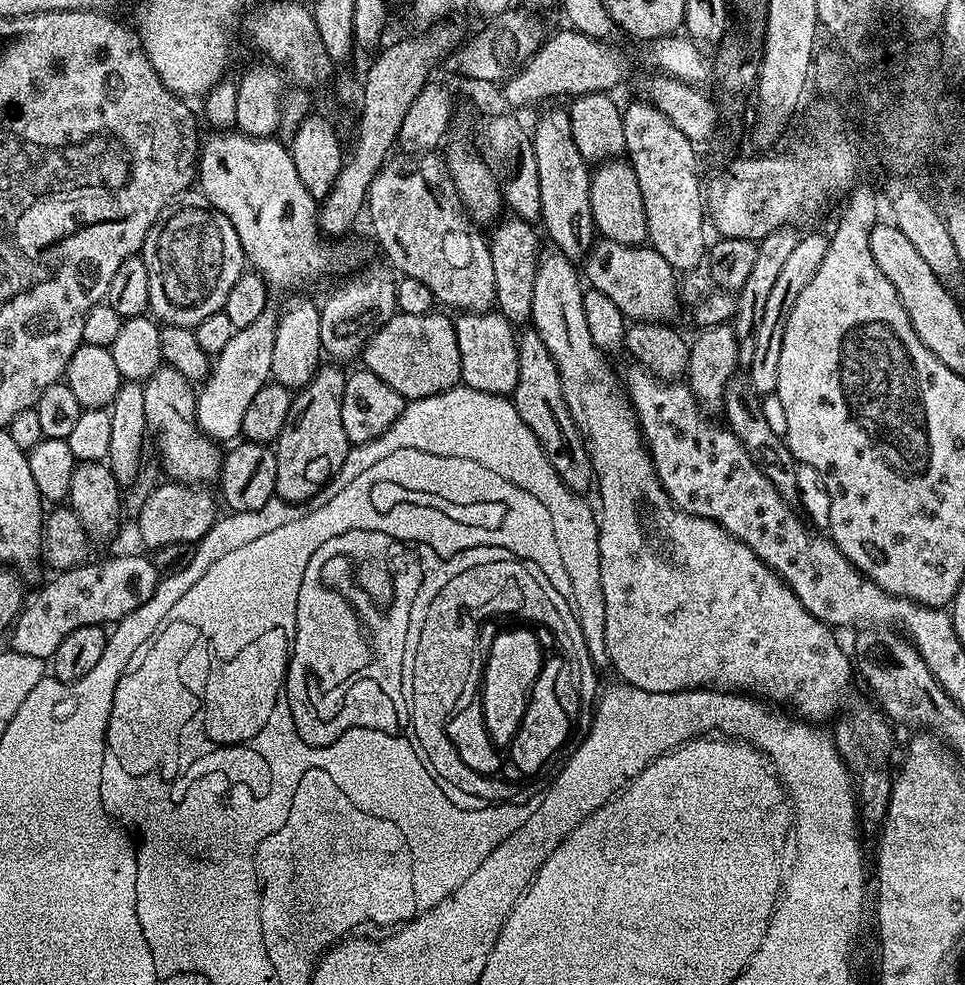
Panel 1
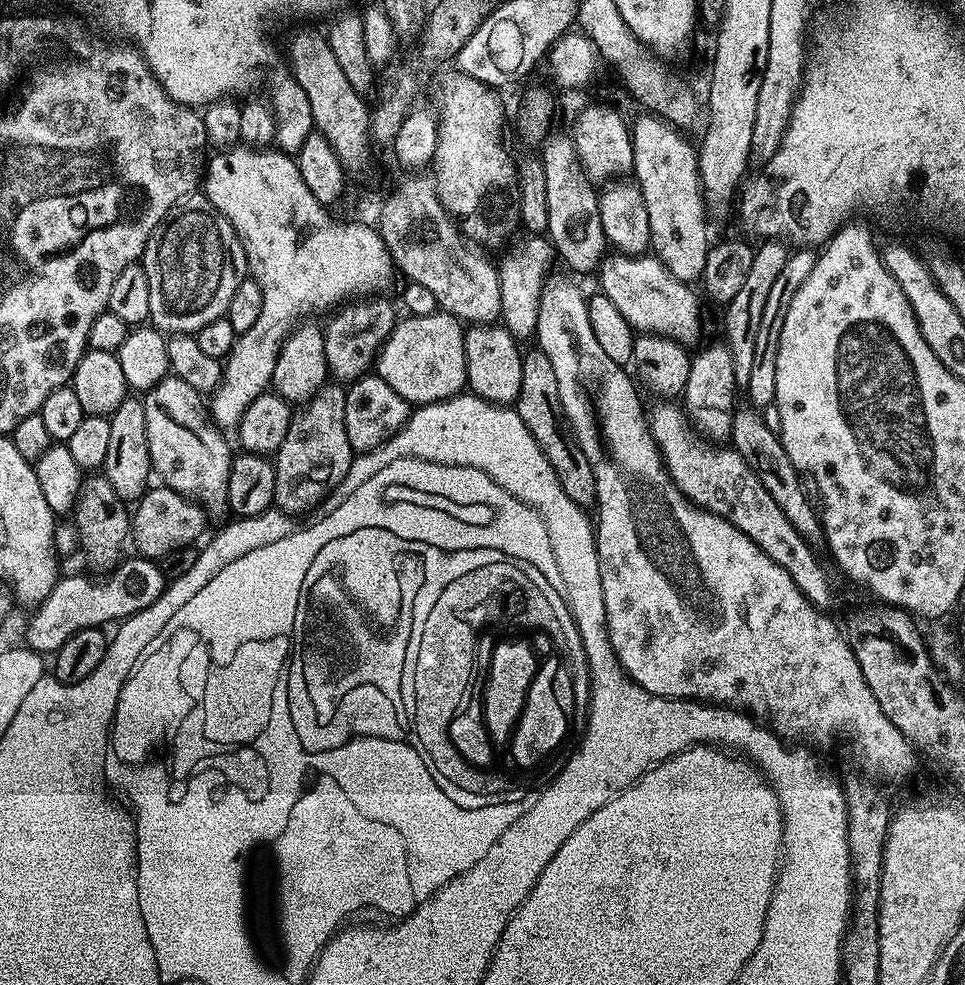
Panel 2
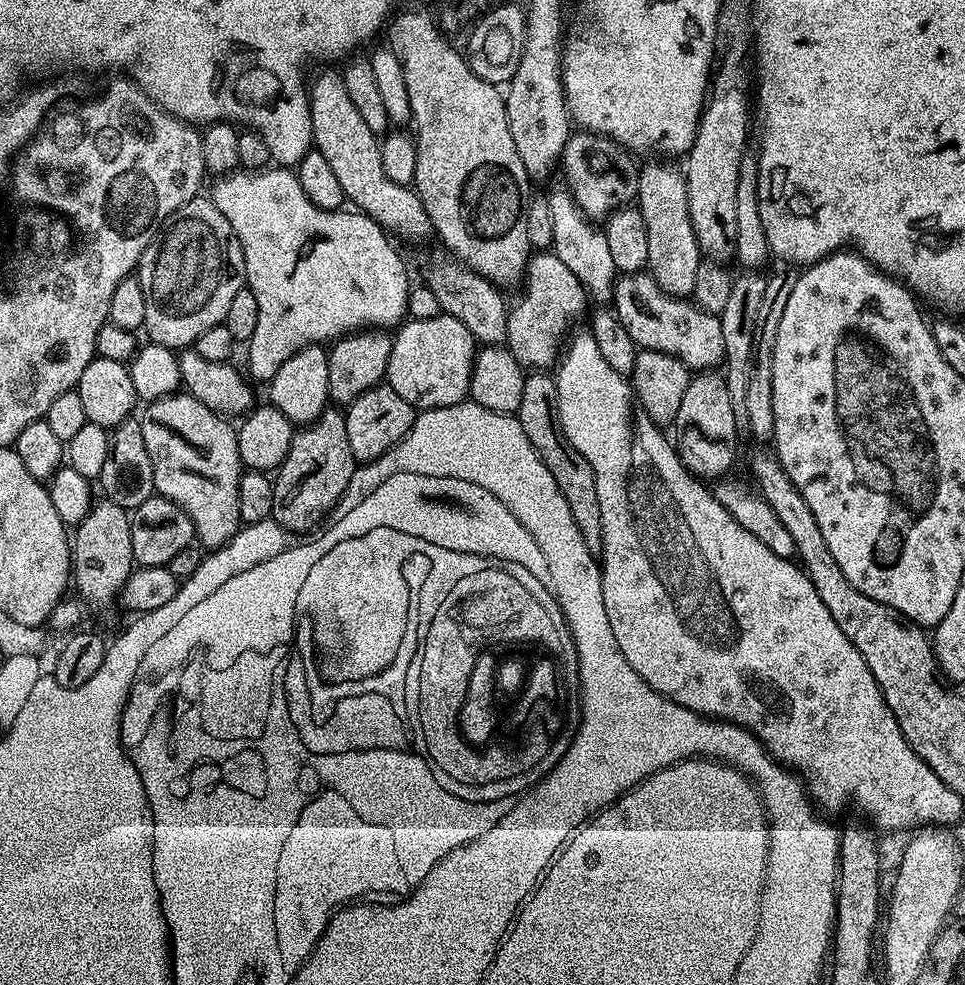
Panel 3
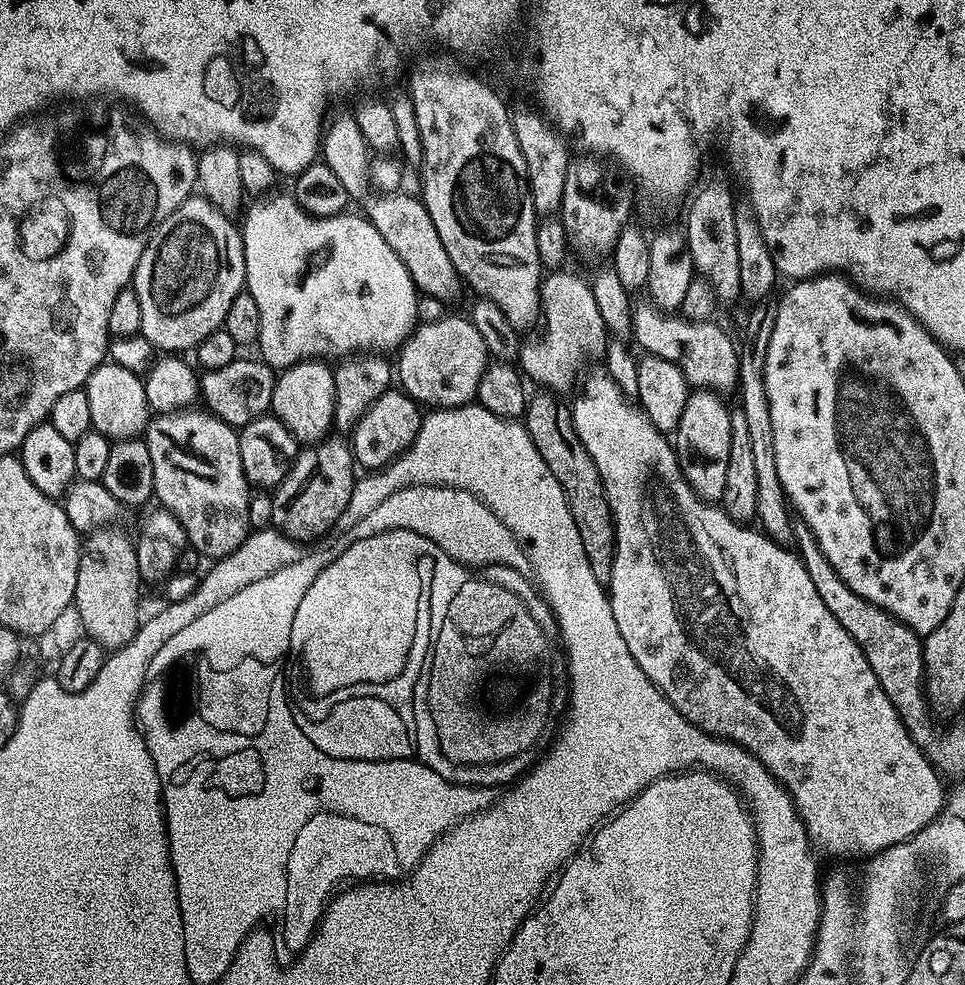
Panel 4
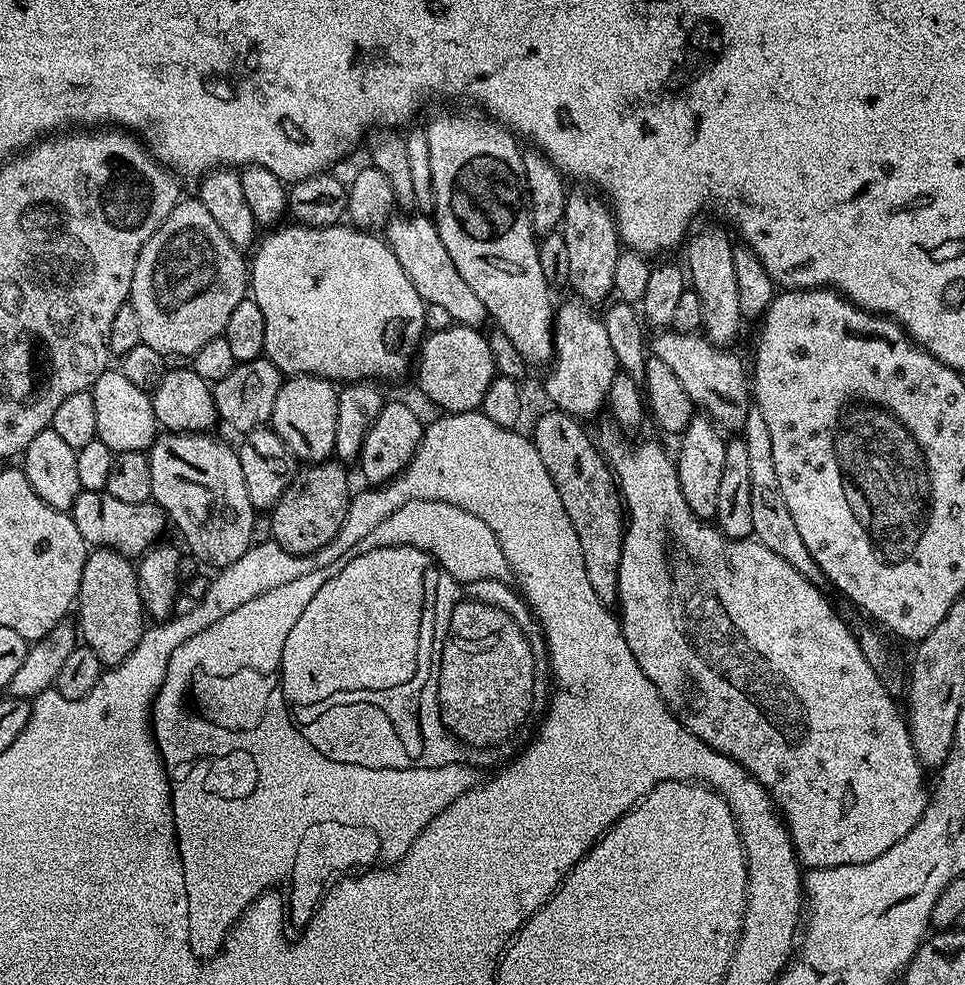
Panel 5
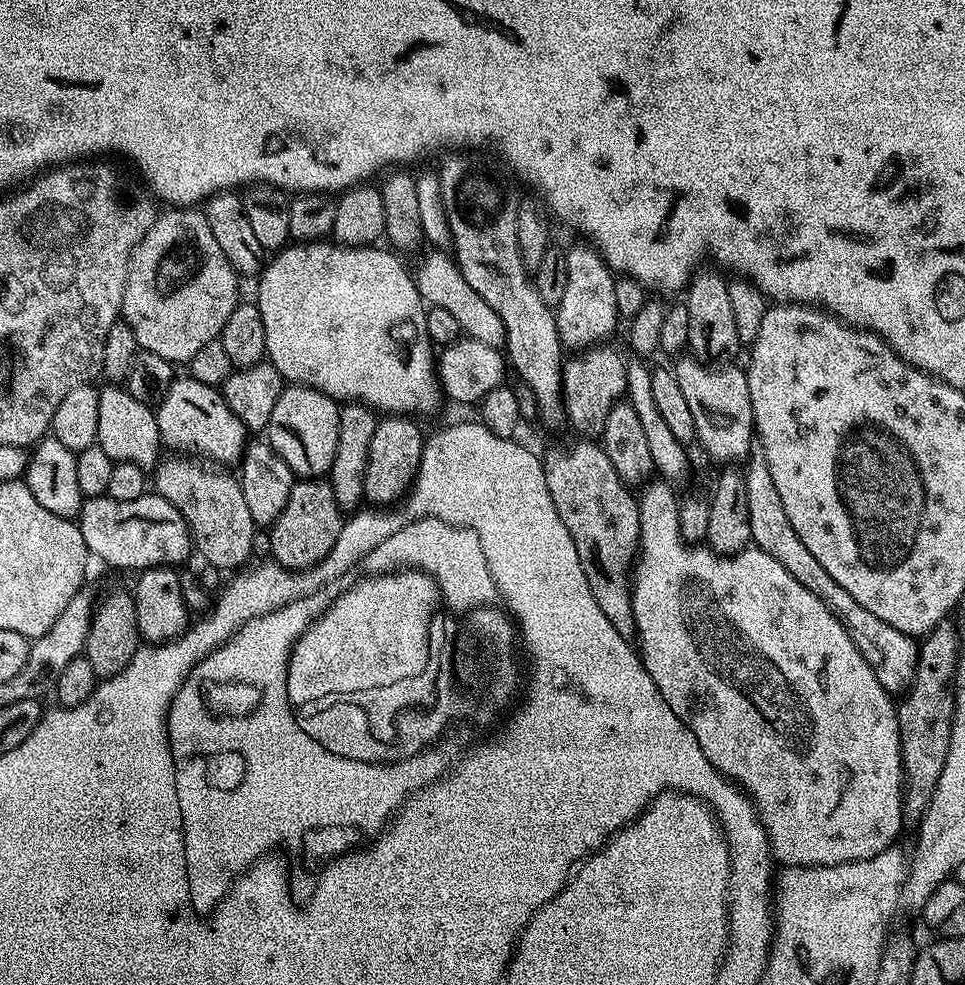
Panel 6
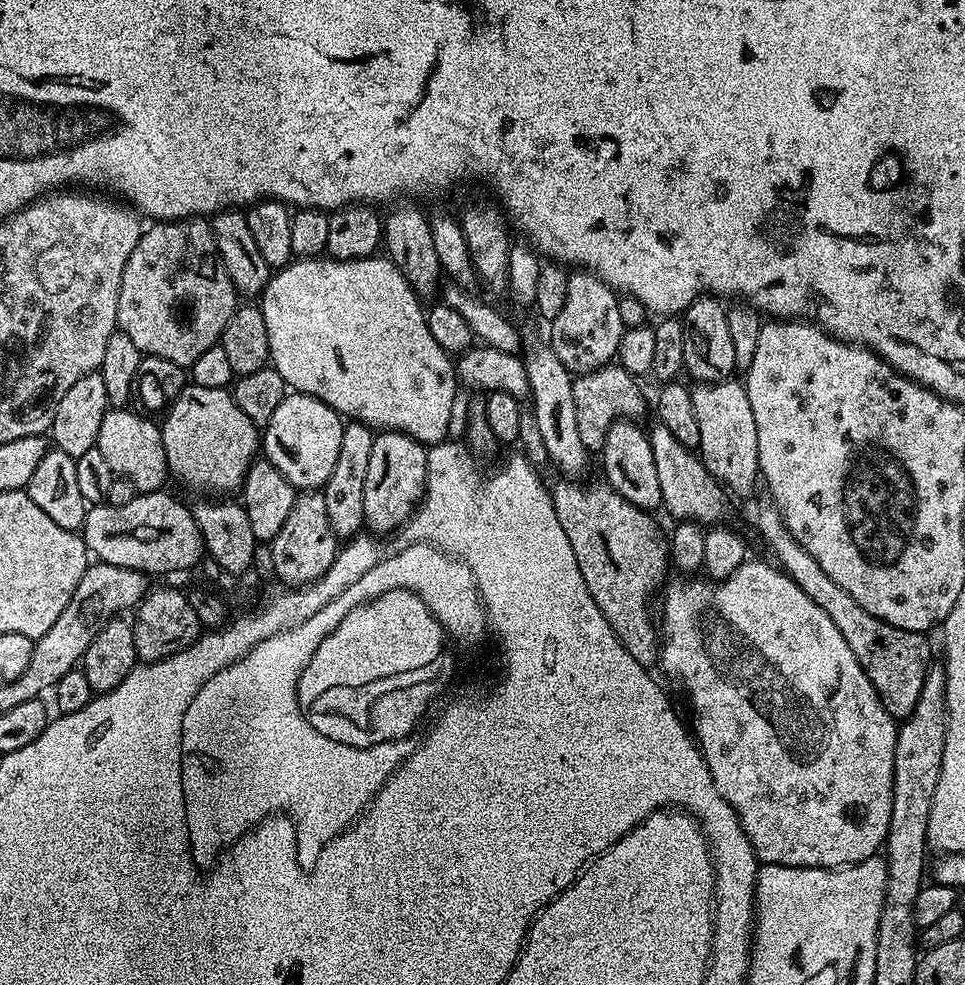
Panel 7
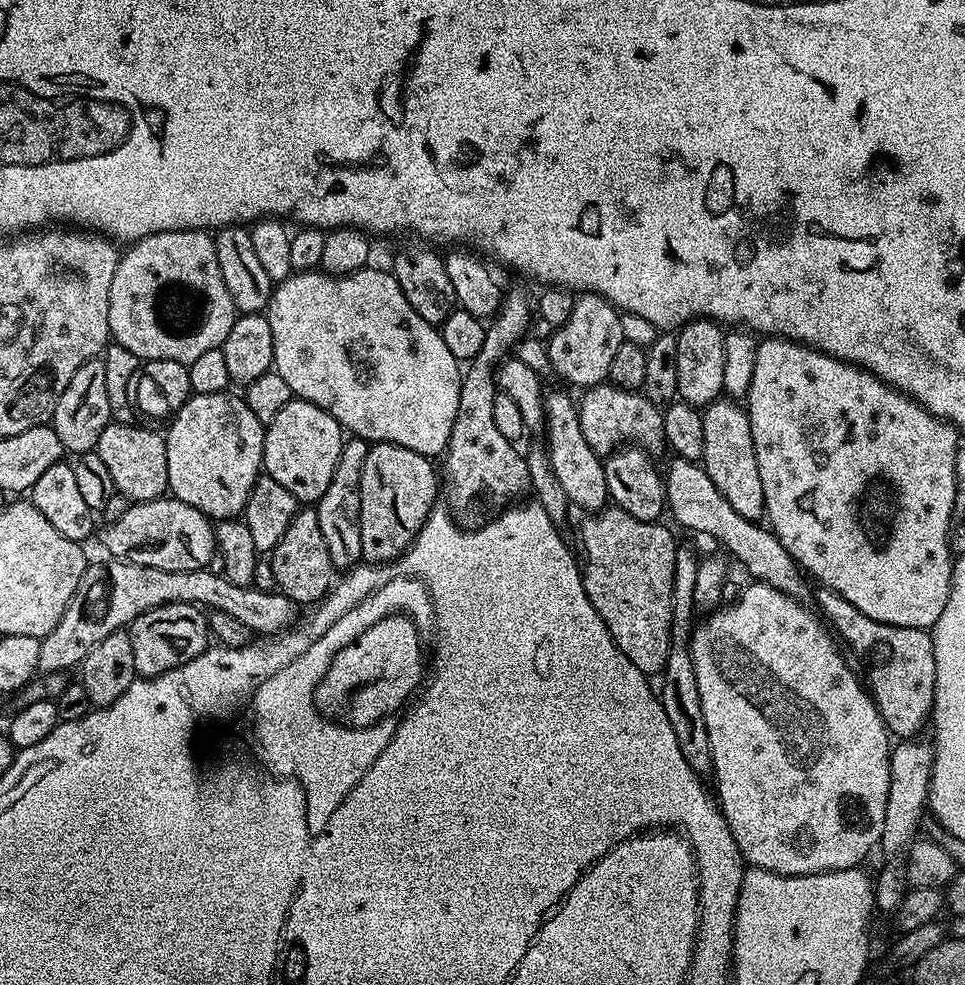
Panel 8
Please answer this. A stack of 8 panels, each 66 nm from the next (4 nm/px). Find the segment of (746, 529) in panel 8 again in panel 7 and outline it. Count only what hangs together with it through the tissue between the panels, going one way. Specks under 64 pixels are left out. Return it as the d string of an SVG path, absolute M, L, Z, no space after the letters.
M659 422L653 423L653 428L649 427L647 433L650 450L654 450L658 482L662 485L663 511L668 511L676 522L695 521L701 526L719 525L728 508L729 497L722 485L712 477L710 470L706 470L699 455L682 446L682 442L678 442L678 438L674 438L674 434L670 434L670 430L666 430L666 426Z

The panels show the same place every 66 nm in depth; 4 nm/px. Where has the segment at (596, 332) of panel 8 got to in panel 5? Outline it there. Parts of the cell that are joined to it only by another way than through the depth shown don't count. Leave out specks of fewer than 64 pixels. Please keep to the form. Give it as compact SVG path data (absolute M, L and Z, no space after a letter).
M587 191L568 192L562 231L566 238L566 251L568 251L568 262L570 262L567 287L573 288L577 292L573 293L583 303L597 306L596 304L600 303L603 305L609 299L608 295L610 297L613 295L614 266L618 266L622 241L611 207L595 191Z

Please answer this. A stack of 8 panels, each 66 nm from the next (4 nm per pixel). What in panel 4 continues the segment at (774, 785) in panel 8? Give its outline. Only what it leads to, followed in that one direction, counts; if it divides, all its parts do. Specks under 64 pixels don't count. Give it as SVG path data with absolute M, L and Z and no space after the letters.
M599 371L593 376L583 377L578 391L571 397L573 400L570 400L570 413L574 430L582 446L586 446L586 454L590 454L590 458L594 458L594 466L598 466L604 497L610 506L616 541L606 595L610 610L614 612L614 622L618 622L618 634L622 634L626 650L630 650L634 662L638 662L642 674L650 678L652 685L691 724L711 736L732 740L742 746L750 754L754 754L754 758L758 758L758 762L762 762L762 766L766 766L770 774L774 774L776 781L792 795L798 814L806 826L808 843L817 853L871 858L877 852L884 852L890 846L917 836L944 808L945 781L916 745L914 738L910 738L902 718L898 718L898 710L894 710L894 702L890 702L890 698L886 698L886 690L878 686L878 678L874 678L874 670L870 670L870 662L866 662L866 654L862 654L858 642L854 642L854 638L850 638L850 634L842 630L838 618L834 618L834 614L826 610L799 555L791 547L775 544L763 531L730 519L723 507L701 500L683 476L676 449L669 437L659 432L646 418L646 414L629 397L624 396L622 390L618 390L607 371Z

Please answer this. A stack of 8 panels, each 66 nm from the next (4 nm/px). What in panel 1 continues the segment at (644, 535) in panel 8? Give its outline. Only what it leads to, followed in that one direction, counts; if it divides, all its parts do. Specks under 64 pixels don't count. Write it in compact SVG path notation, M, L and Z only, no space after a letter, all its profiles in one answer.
M528 326L521 332L524 333L519 333L518 336L518 386L514 386L510 397L512 405L518 410L518 418L522 418L522 422L526 422L526 426L530 426L530 434L534 434L534 438L538 438L546 458L550 462L550 466L554 466L558 478L562 478L562 482L571 492L587 493L587 488L591 484L593 487L594 484L592 459L588 457L581 429L578 427L576 419L570 414L568 403L562 394L562 378L558 374L556 360L550 354L550 350L546 350L546 342L542 342L540 333L535 328Z

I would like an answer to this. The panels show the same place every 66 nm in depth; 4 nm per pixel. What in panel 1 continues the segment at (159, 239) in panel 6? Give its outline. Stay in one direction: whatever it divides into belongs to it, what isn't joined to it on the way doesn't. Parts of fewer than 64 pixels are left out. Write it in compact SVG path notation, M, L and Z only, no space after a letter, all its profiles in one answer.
M184 194L161 212L144 240L142 255L150 278L151 315L161 325L195 329L202 318L221 311L226 294L245 271L244 251L230 218L202 194Z

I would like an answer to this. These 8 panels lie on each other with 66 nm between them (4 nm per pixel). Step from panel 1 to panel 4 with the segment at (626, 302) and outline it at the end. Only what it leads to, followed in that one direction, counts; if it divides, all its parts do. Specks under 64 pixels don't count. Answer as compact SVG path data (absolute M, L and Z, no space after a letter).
M651 302L637 303L632 309L632 335L635 347L649 356L661 356L674 362L693 389L708 389L727 394L737 387L739 378L738 344L712 320L686 320L683 315L660 311Z

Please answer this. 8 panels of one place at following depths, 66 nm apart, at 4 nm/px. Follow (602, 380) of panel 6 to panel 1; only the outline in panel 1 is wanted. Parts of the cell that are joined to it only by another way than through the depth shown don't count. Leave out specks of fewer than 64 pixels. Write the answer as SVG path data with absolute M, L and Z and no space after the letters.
M519 218L501 219L491 229L488 249L494 262L494 290L496 291L495 307L508 323L513 326L524 326L529 323L534 298L534 278L536 265L542 255L542 243L536 237L536 228Z

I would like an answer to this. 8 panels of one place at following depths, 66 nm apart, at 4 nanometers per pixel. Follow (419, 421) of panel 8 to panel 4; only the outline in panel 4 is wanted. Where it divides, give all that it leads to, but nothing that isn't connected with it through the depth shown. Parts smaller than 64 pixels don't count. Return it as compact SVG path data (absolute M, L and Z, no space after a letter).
M264 194L259 198L253 199L256 201L250 206L248 204L242 212L242 217L244 216L244 224L242 223L244 283L247 292L254 298L260 315L259 359L274 370L283 370L303 360L329 358L328 356L347 358L367 353L369 350L375 350L380 354L388 354L391 348L392 351L399 349L400 345L412 335L417 327L416 302L418 293L410 274L406 270L406 266L402 266L402 258L398 258L398 254L394 254L394 250L390 250L390 246L386 243L386 238L382 238L382 234L378 234L378 230L374 230L374 226L363 215L348 216L349 214L341 214L330 218L318 218L317 216L306 214L306 210L302 210L302 206L298 206L298 202L291 194L284 194L284 196L268 195L272 194Z

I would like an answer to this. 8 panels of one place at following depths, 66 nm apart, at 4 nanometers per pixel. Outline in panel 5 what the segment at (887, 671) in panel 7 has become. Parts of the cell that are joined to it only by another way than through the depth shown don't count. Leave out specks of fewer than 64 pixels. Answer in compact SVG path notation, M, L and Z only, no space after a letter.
M755 406L749 407L746 422L742 429L742 438L746 442L746 451L750 454L750 510L752 511L754 530L752 536L766 550L774 550L798 574L802 574L812 584L820 586L825 583L824 572L814 562L810 550L806 550L806 542L798 534L798 526L794 526L794 518L790 518L790 510L782 499L782 486L778 486L778 474L774 470L774 449L770 443L770 430L766 421Z

